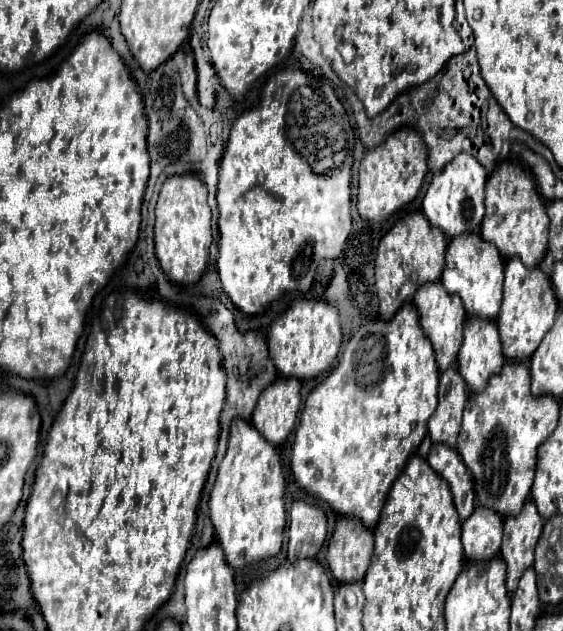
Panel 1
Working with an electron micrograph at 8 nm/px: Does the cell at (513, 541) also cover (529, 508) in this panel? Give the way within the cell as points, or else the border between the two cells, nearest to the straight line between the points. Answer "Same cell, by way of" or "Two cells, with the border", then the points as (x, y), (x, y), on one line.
Same cell, by way of (526, 525)

